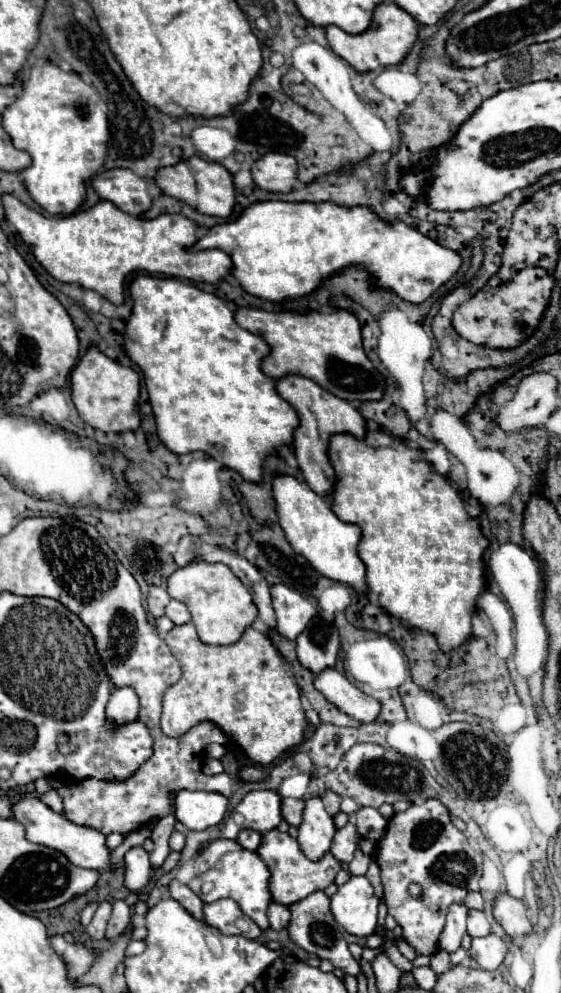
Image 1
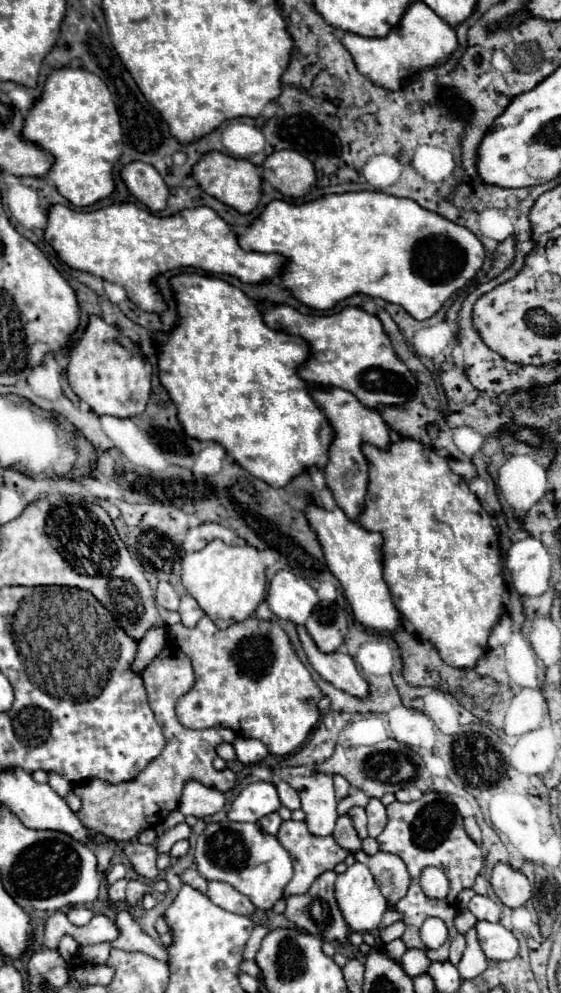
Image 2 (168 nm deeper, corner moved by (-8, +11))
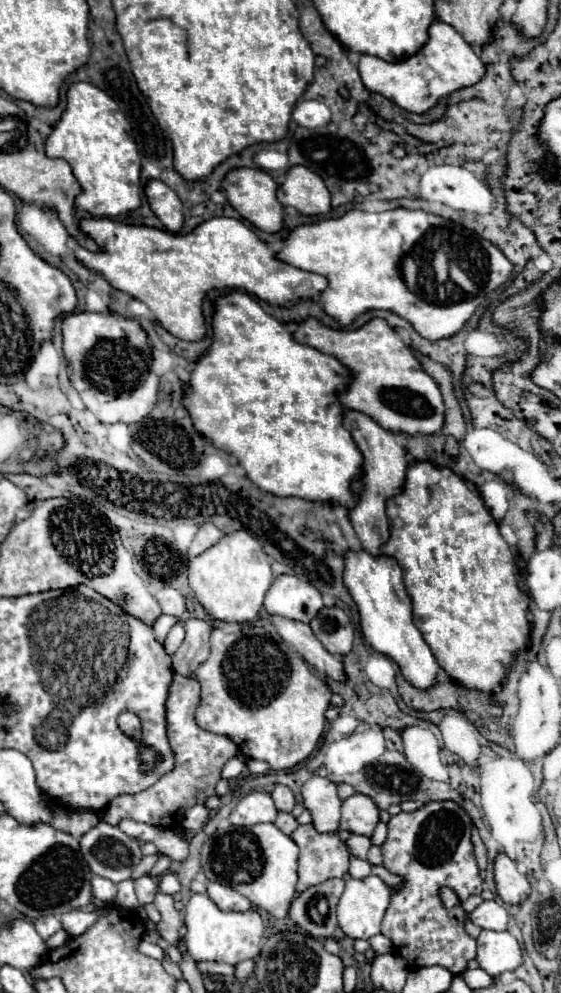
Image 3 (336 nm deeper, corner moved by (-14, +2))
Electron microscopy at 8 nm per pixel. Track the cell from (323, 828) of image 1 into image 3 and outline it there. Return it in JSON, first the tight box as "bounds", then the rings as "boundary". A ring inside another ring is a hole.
{"bounds":[302,774,340,832],"boundary":[[[314,774],[302,786],[304,806],[312,814],[312,822],[318,832],[336,832],[340,824],[340,798],[336,794],[336,784],[328,778]]]}

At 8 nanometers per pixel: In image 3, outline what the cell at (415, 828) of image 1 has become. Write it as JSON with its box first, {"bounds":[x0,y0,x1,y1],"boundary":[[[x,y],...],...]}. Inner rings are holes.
{"bounds":[382,802,482,974],"boundary":[[[428,802],[420,810],[400,812],[388,822],[388,840],[382,846],[384,868],[402,878],[402,884],[392,894],[392,902],[382,920],[382,934],[394,944],[394,950],[410,964],[410,968],[442,966],[452,974],[462,974],[468,960],[476,958],[476,940],[464,930],[466,912],[462,908],[444,908],[440,904],[440,888],[448,886],[456,892],[458,900],[466,900],[472,894],[482,894],[482,878],[478,874],[474,846],[470,840],[472,820],[456,802]]]}

